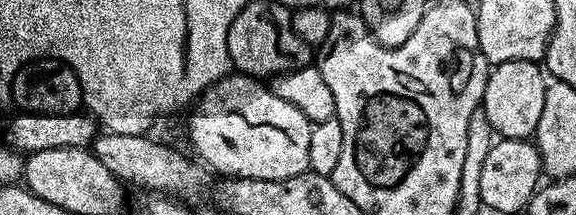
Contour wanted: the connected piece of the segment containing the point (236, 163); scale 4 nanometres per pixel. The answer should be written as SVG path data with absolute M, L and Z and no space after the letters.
M232 72L219 78L213 86L209 86L199 98L195 99L191 110L192 115L188 118L188 138L196 149L195 157L217 175L220 173L220 176L229 178L284 182L308 170L310 132L314 124L303 112L294 108L294 104L282 100L282 96L274 96L271 85L250 78L246 74Z

